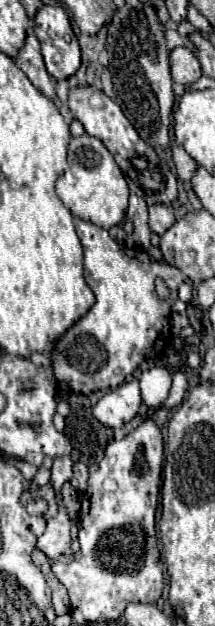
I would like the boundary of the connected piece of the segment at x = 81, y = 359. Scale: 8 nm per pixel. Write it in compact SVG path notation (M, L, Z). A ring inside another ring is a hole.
M74 217L74 223L84 247L84 279L92 287L96 303L86 317L70 327L56 343L50 355L54 365L50 377L56 379L54 385L60 391L64 391L64 385L68 385L70 391L78 391L78 387L86 385L94 385L94 391L106 391L124 383L146 357L158 355L169 344L172 337L170 307L178 297L178 285L190 283L190 279L172 265L160 265L146 251L128 255L106 229L94 223L86 223L78 217ZM156 277L168 283L172 291L170 299L162 301L156 295Z

